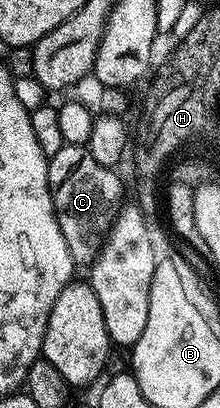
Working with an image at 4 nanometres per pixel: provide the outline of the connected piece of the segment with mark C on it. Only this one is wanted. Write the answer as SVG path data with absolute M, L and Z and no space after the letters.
M79 147L79 163L71 163L71 171L63 167L63 171L59 171L59 175L63 175L59 183L55 183L55 175L47 175L57 225L71 260L76 265L91 265L95 262L108 239L111 227L125 207L123 183L115 173L110 167L102 167L87 147Z

